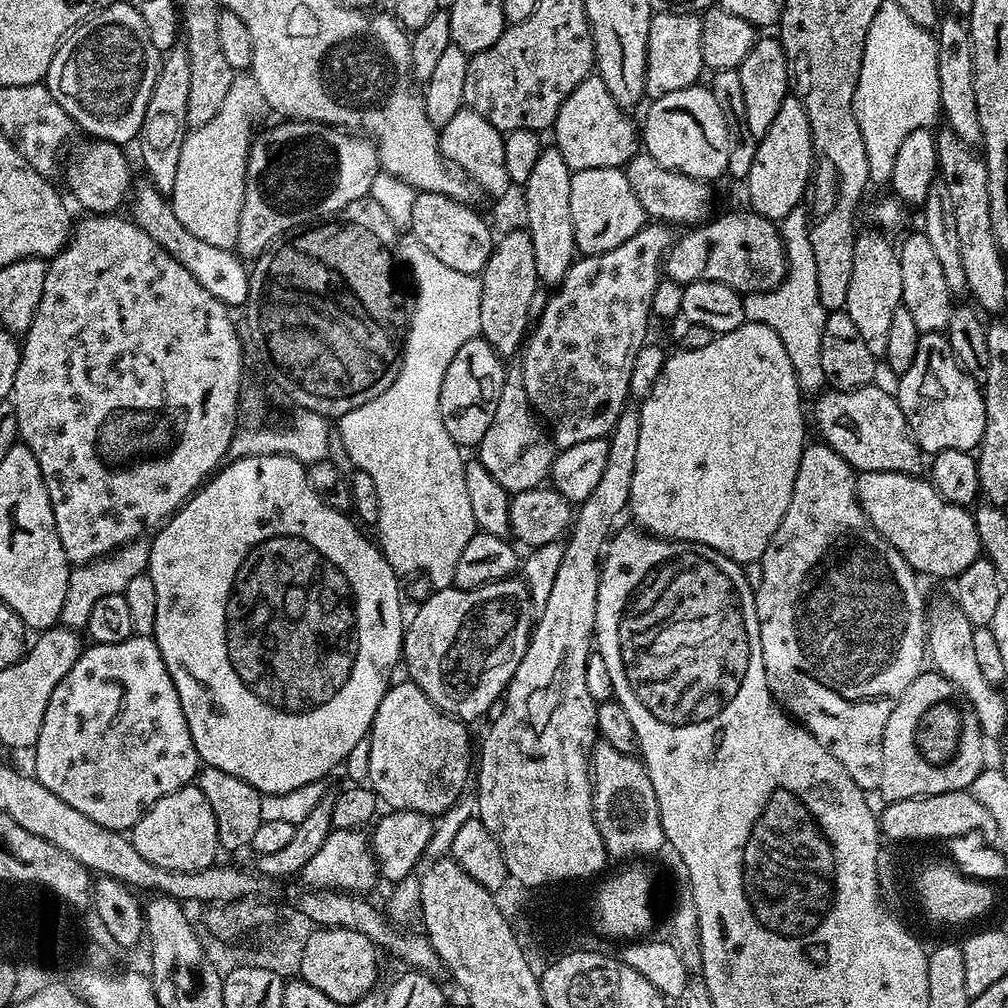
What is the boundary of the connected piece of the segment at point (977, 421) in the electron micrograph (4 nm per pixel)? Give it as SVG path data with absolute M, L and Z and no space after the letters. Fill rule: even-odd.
M944 332L921 335L914 362L910 362L899 380L900 385L894 388L894 395L921 453L935 454L942 450L966 452L979 445L986 426L984 394L977 377L970 375L957 362Z

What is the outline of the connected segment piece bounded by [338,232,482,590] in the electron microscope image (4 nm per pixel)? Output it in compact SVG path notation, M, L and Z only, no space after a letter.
M411 232L397 239L398 257L403 263L416 270L419 277L419 308L416 308L415 324L411 340L408 340L401 358L396 377L370 402L349 412L339 413L340 444L348 455L348 460L359 471L374 478L376 491L376 522L380 528L378 547L397 574L419 574L433 589L449 587L458 566L458 554L462 546L470 542L476 531L474 510L470 510L470 498L466 498L465 457L460 457L461 445L446 434L440 413L440 390L442 378L454 358L454 354L467 340L480 336L480 298L482 286L480 276L462 274L462 270L450 270L446 262L438 262L422 242L418 242Z

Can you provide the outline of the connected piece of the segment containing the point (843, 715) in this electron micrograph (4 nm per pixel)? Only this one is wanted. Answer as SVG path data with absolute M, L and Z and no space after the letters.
M823 442L815 443L809 443L800 453L800 465L794 478L788 509L758 561L762 570L762 582L754 589L754 595L762 648L762 666L768 688L777 704L803 724L804 729L814 738L818 738L818 742L826 746L826 750L830 750L834 758L838 758L842 770L846 770L846 774L854 778L857 786L865 790L871 788L876 790L880 787L882 738L888 715L892 713L893 703L900 699L905 690L912 685L912 681L920 675L922 671L920 663L925 663L926 660L926 604L925 601L920 601L920 588L916 585L917 573L912 571L906 558L902 558L902 554L898 554L898 550L894 550L894 546L890 546L890 542L886 542L886 538L882 538L882 534L878 534L878 530L874 530L874 526L866 518L860 501L856 498L857 473L833 448Z

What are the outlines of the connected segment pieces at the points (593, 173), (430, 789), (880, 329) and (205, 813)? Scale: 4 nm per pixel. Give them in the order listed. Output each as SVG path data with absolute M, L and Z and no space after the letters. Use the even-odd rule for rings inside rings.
M582 168L571 173L570 182L570 218L573 219L573 238L575 247L585 256L597 256L614 246L620 246L626 238L633 236L638 229L644 227L646 217L638 198L634 198L634 190L630 190L630 182L620 168Z
M411 682L405 684L393 683L388 691L384 693L382 702L372 719L371 731L367 737L373 750L379 749L380 744L384 747L384 752L388 757L384 760L384 768L375 769L375 787L379 795L388 803L389 809L414 810L415 812L425 812L433 818L439 817L440 813L451 808L453 804L461 799L460 791L464 788L464 783L469 783L468 763L474 760L474 744L468 741L468 732L465 721L448 715L441 710L422 689ZM376 732L384 732L381 738Z
M861 231L854 242L854 270L850 270L849 293L843 307L854 318L862 342L873 356L883 357L886 338L890 334L890 318L902 304L902 268L899 251L880 232Z
M198 786L179 788L174 794L158 798L130 829L130 839L148 862L176 872L202 871L215 865L216 852L221 851L214 810L210 810L210 802L206 802L206 794Z

